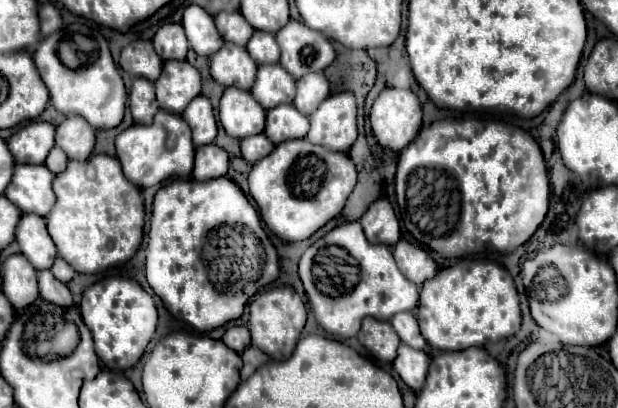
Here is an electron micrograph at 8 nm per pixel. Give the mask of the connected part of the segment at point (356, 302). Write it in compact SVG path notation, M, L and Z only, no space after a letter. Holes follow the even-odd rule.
M358 221L352 223L342 223L338 227L334 227L330 233L326 233L322 237L320 243L314 243L312 247L308 247L298 263L298 273L300 279L304 283L310 307L316 315L316 321L330 333L330 335L340 335L340 337L354 337L360 331L360 323L364 317L376 317L376 319L390 319L392 315L400 313L400 311L412 311L418 305L418 287L414 283L410 283L400 269L396 267L396 261L392 257L392 249L386 245L372 245L366 237L364 231L360 227ZM320 245L338 245L344 247L360 265L360 281L350 292L346 292L337 297L331 297L320 293L314 285L312 279L312 261L314 255L318 251Z

